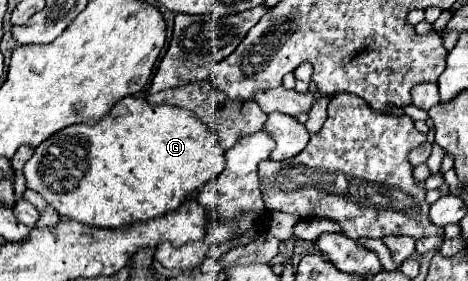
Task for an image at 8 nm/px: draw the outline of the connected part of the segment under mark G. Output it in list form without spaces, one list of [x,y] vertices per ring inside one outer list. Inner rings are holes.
[[[126,96],[100,120],[100,124],[74,124],[44,140],[26,162],[24,176],[26,186],[42,194],[60,216],[94,228],[122,228],[176,210],[188,196],[220,174],[224,164],[226,158],[218,148],[214,132],[192,112],[166,104],[148,104],[146,98]]]

